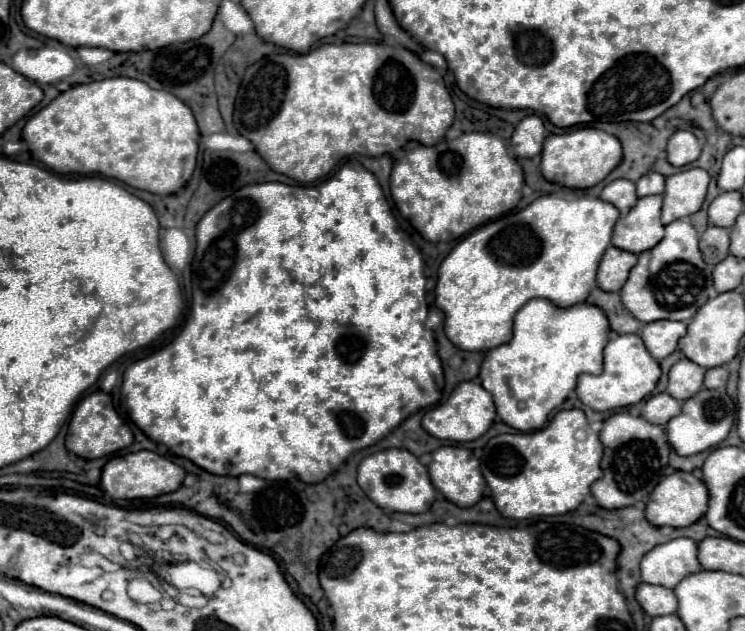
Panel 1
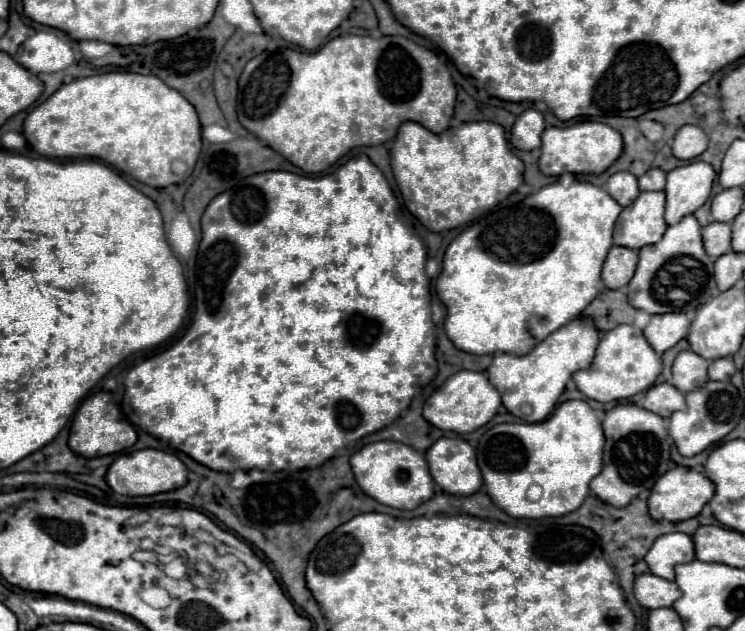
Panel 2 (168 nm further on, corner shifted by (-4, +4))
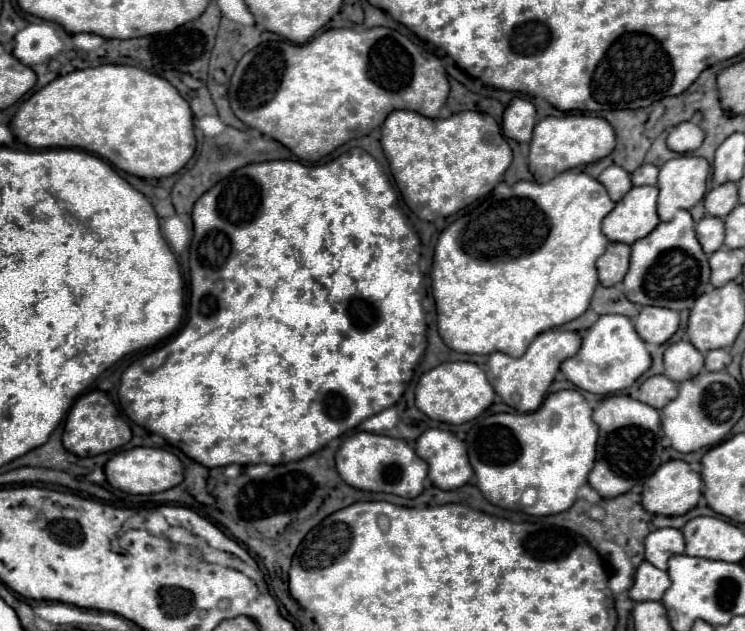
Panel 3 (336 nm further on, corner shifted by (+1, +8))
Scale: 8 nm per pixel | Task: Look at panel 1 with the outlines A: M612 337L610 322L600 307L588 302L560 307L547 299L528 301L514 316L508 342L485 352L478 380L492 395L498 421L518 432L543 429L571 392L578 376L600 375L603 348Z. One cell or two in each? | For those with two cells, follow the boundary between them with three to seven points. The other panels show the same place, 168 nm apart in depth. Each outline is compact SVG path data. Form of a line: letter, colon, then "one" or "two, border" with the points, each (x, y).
A: one

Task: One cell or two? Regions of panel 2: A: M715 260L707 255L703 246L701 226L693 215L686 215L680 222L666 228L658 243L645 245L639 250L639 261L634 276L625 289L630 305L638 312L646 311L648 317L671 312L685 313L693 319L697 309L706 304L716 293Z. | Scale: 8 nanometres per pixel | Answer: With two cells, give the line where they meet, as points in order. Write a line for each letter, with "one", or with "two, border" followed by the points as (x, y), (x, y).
A: one

